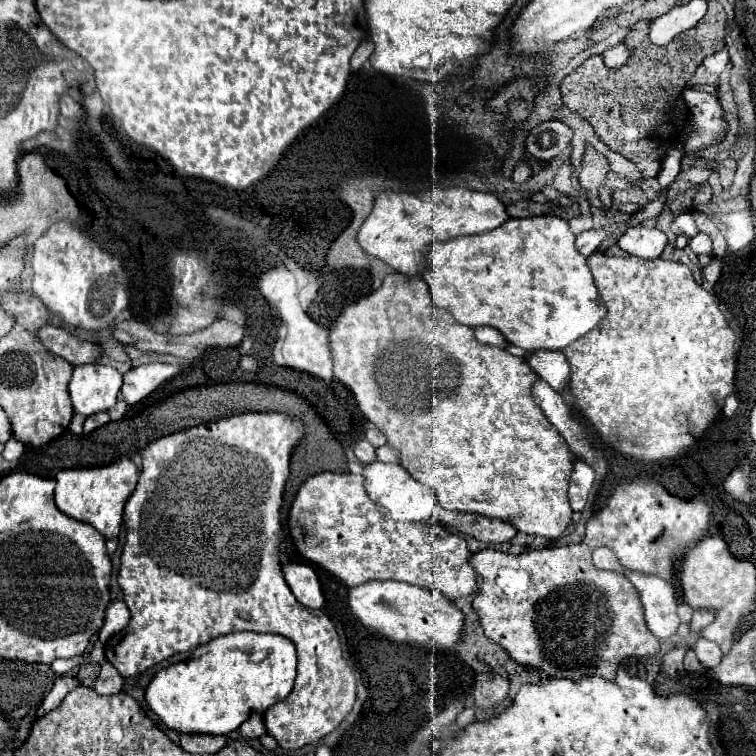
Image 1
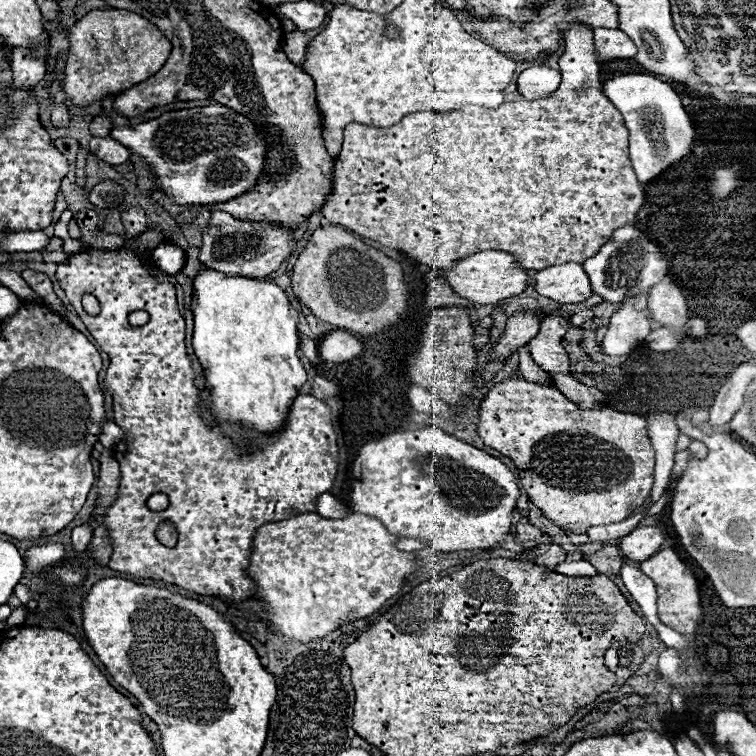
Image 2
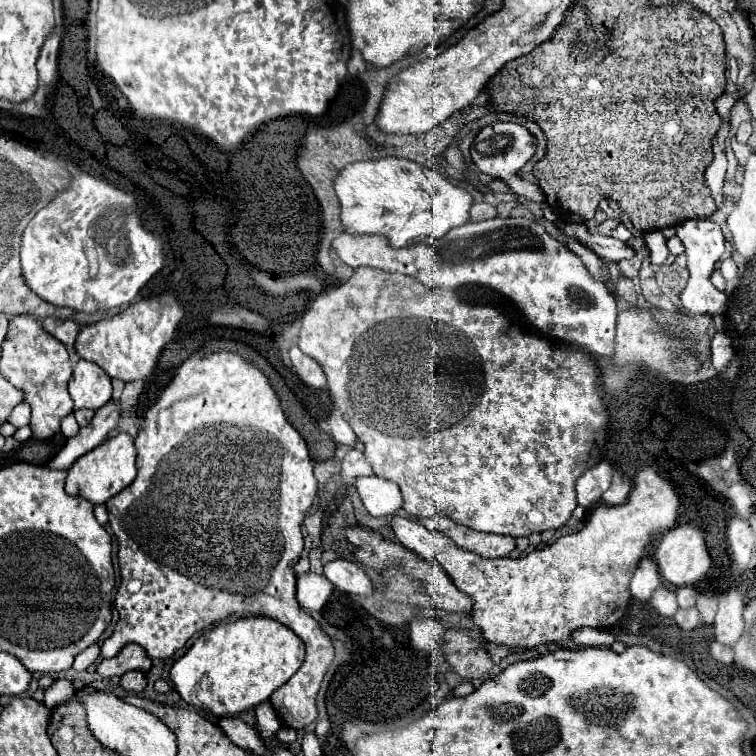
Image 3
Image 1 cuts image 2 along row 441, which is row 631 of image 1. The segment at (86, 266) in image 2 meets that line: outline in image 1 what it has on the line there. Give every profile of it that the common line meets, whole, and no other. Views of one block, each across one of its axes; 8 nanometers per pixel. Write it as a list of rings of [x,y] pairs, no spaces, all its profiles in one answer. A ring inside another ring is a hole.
[[[244,412],[244,414],[232,414],[232,416],[226,416],[226,418],[212,420],[208,424],[198,424],[194,428],[186,428],[186,430],[156,438],[144,448],[144,452],[142,452],[142,472],[140,472],[136,490],[124,506],[126,544],[124,544],[124,550],[122,550],[120,574],[118,574],[118,584],[122,588],[124,602],[130,610],[130,622],[122,632],[118,632],[114,638],[110,638],[104,644],[106,660],[124,678],[128,678],[128,676],[142,674],[144,670],[148,670],[150,666],[154,666],[154,664],[166,660],[166,658],[170,658],[172,654],[186,652],[190,648],[202,646],[202,644],[214,640],[216,636],[230,634],[230,632],[242,632],[242,630],[272,632],[272,634],[280,634],[280,636],[290,638],[298,648],[296,684],[294,684],[294,688],[292,688],[292,692],[286,700],[270,706],[264,714],[266,732],[272,738],[276,738],[276,742],[284,750],[298,750],[306,744],[316,744],[320,738],[324,738],[328,732],[332,732],[344,720],[344,716],[352,710],[352,704],[354,704],[354,698],[356,698],[354,672],[343,657],[341,643],[338,640],[338,632],[336,632],[334,624],[330,622],[330,618],[322,610],[318,610],[318,614],[316,614],[314,610],[304,608],[294,598],[290,586],[284,580],[284,572],[282,572],[282,562],[280,562],[282,518],[280,518],[280,510],[282,510],[282,502],[284,502],[284,486],[286,486],[286,480],[288,480],[288,474],[290,474],[290,458],[292,458],[294,448],[302,442],[302,436],[304,436],[304,424],[298,418],[290,418],[290,416],[280,414],[280,412]]]

